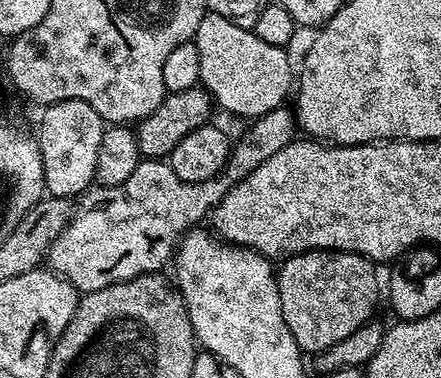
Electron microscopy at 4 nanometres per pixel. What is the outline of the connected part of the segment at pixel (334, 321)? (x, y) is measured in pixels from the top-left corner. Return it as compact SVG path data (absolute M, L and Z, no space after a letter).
M316 248L313 252L301 252L290 256L277 272L279 298L283 306L283 318L287 322L287 330L295 338L302 353L316 354L325 352L335 342L343 342L347 334L355 334L359 326L363 326L374 315L373 307L377 304L377 272L374 261L354 252L338 252L327 248Z

